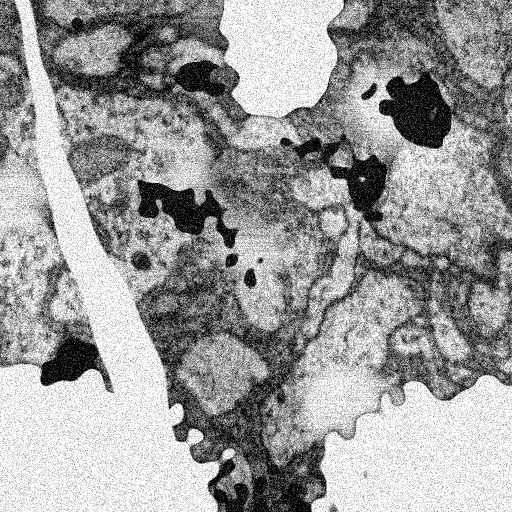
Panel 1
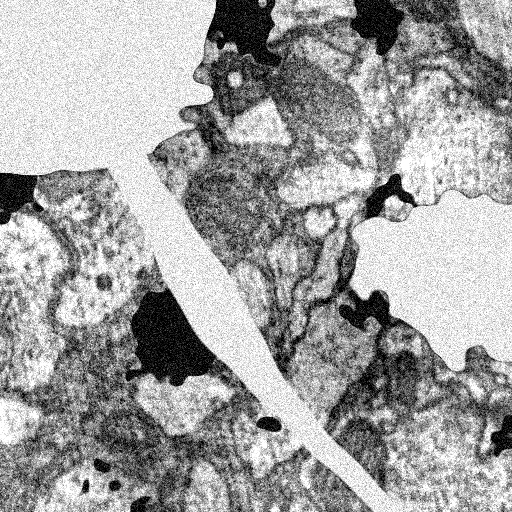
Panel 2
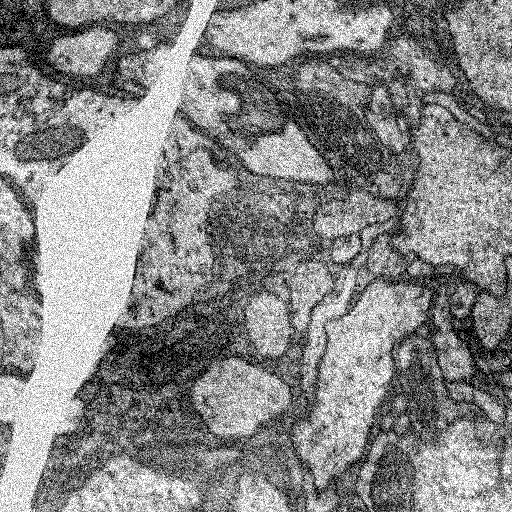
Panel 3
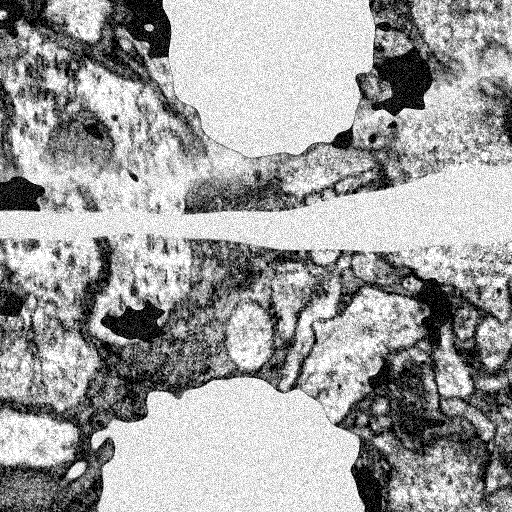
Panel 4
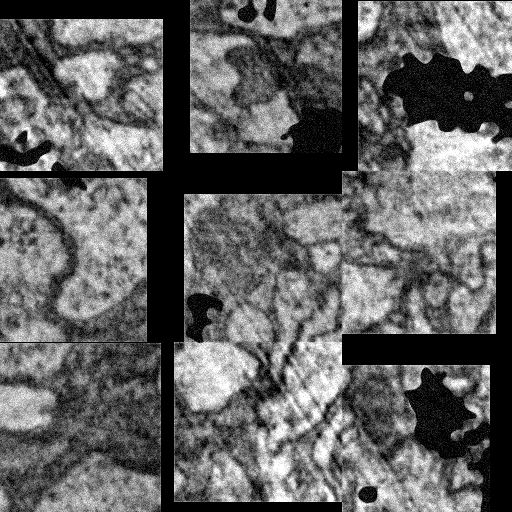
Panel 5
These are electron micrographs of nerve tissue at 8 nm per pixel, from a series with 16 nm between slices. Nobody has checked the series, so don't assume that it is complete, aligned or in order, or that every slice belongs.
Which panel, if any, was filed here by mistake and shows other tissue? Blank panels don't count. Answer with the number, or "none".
none

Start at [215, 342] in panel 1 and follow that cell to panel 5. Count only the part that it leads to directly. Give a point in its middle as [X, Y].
[208, 371]

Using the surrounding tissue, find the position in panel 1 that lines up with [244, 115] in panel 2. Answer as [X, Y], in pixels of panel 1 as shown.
[253, 120]

